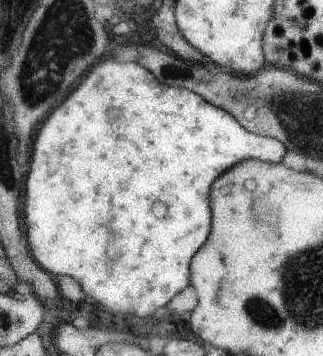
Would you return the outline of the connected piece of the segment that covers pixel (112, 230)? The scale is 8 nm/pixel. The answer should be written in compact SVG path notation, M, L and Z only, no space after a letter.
M104 58L96 64L88 76L84 76L84 84L79 84L76 92L52 111L44 119L43 127L37 132L33 140L31 164L27 179L27 191L24 196L24 216L31 253L36 262L46 271L58 276L70 276L77 280L84 288L88 297L96 298L104 308L120 314L134 314L134 316L152 316L160 306L166 306L175 294L184 290L190 284L190 258L194 252L206 242L206 234L212 226L212 211L210 210L210 186L212 182L235 164L243 160L258 159L267 163L280 163L287 152L287 145L274 137L261 137L256 133L250 134L239 120L224 109L210 104L204 97L185 88L170 88L154 78L154 73L146 70L143 65L135 62L119 63Z

